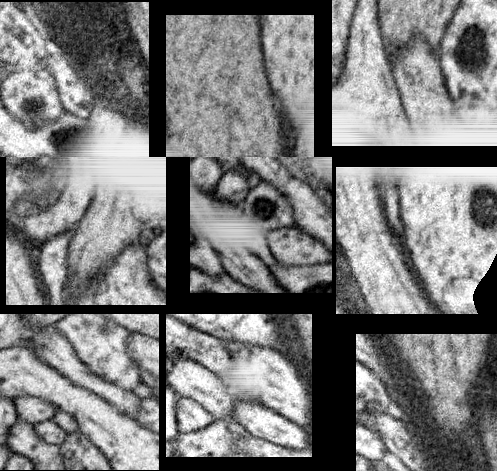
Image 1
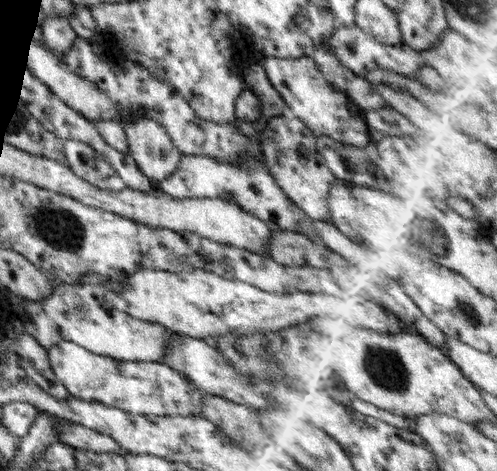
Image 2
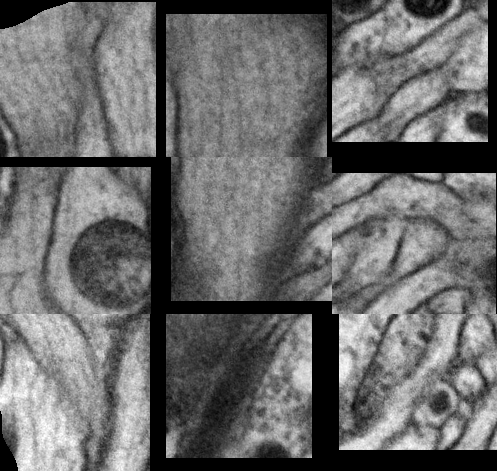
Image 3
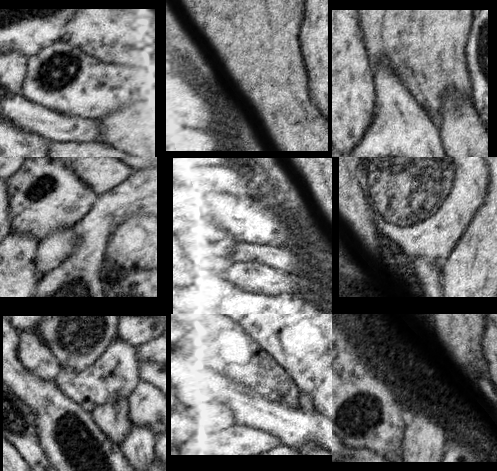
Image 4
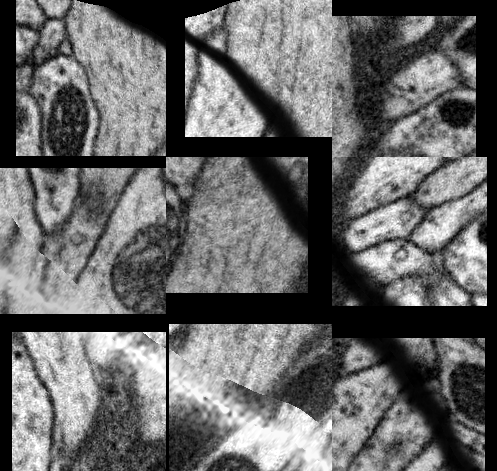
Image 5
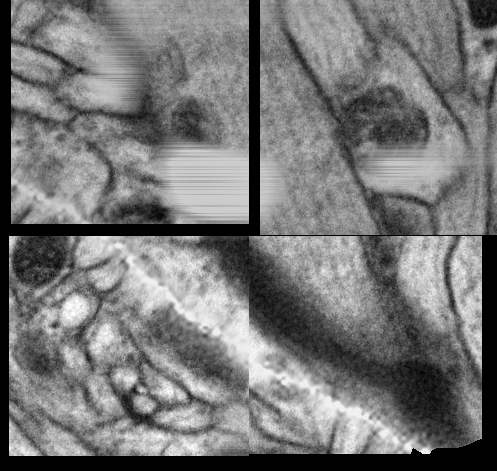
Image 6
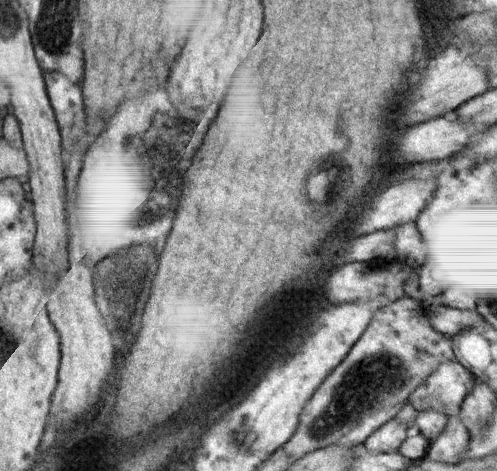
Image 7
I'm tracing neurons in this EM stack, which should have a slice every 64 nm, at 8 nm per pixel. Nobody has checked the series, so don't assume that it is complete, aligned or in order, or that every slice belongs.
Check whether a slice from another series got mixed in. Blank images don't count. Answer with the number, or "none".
2

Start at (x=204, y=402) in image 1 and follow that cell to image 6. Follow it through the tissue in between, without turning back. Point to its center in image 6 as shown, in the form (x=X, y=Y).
(x=28, y=63)

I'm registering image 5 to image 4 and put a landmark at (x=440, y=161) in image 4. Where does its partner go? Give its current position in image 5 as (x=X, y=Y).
(x=128, y=261)

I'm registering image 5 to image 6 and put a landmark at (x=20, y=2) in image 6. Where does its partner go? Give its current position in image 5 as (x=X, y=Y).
(x=456, y=134)

